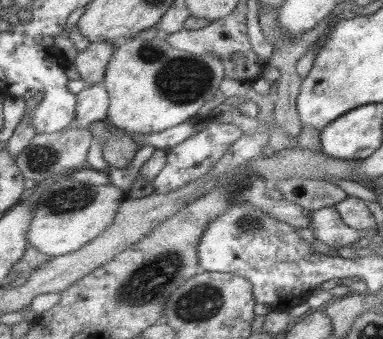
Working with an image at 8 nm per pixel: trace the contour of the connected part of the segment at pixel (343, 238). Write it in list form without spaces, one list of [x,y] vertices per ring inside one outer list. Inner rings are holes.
[[[334,206],[323,207],[310,213],[309,228],[313,230],[316,239],[333,247],[349,246],[353,241],[358,241],[361,233],[345,225]]]

